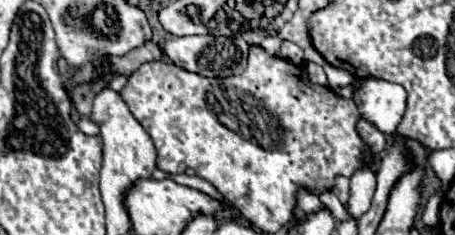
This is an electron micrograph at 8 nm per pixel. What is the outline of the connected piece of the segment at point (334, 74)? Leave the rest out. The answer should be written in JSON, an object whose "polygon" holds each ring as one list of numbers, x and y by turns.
{"polygon":[[324,64,324,72,328,76,328,88,330,90,338,90,342,88,344,84,350,84,354,80,354,76,350,72,344,72,332,64]]}

